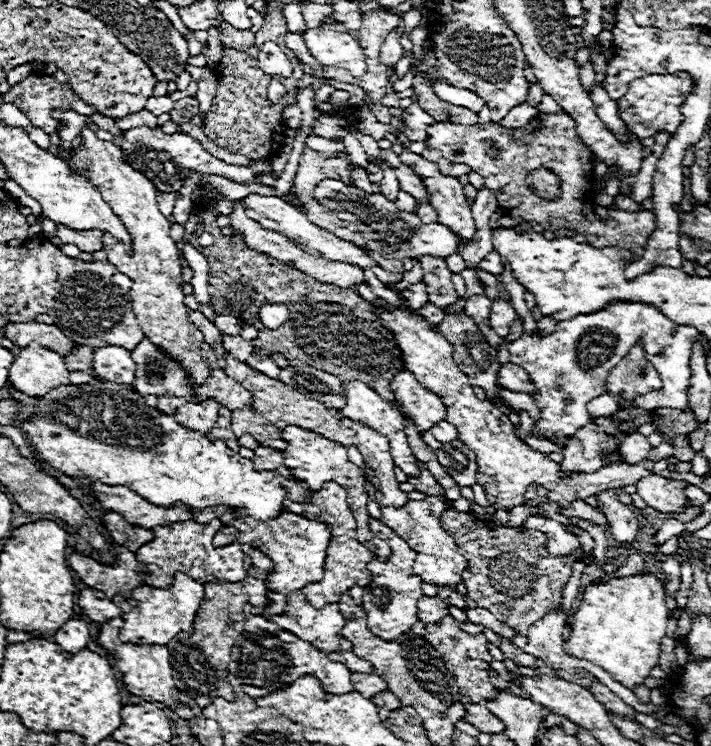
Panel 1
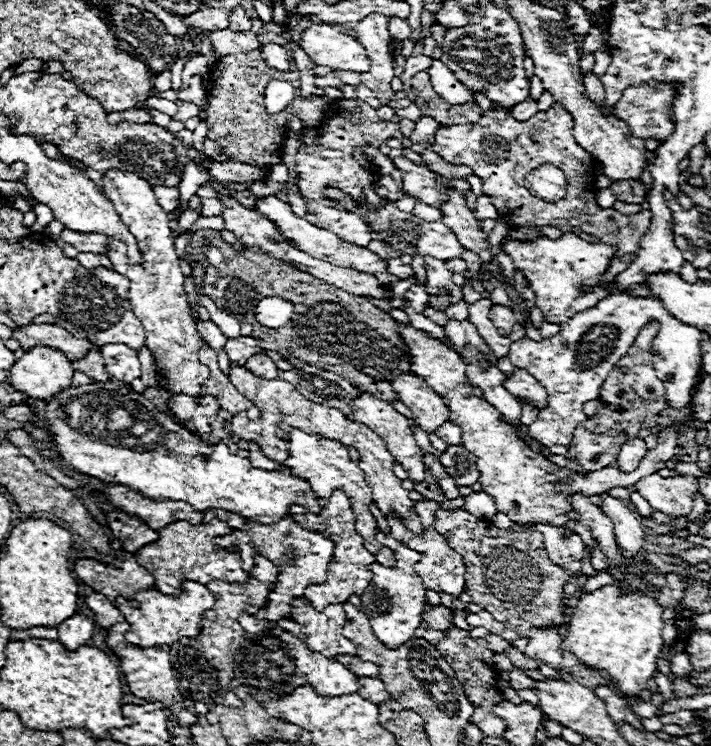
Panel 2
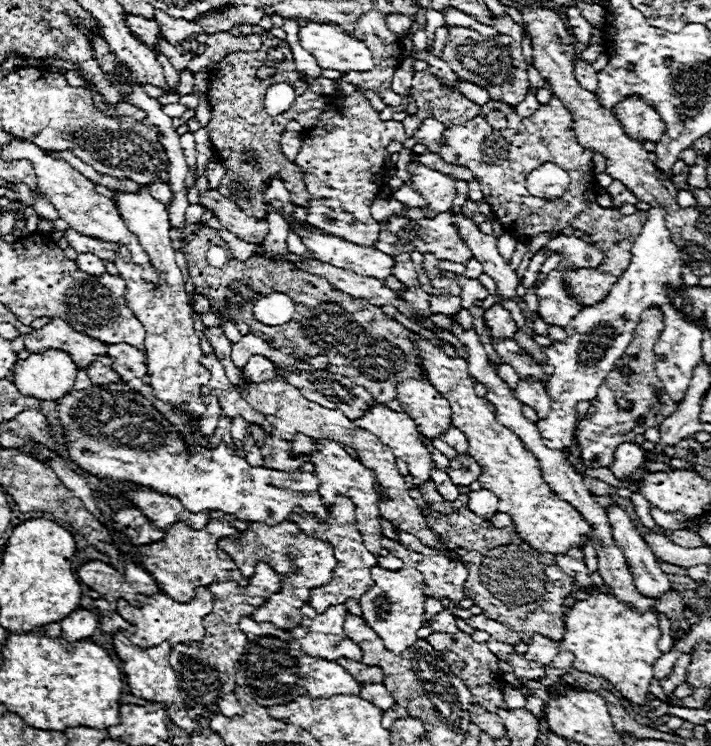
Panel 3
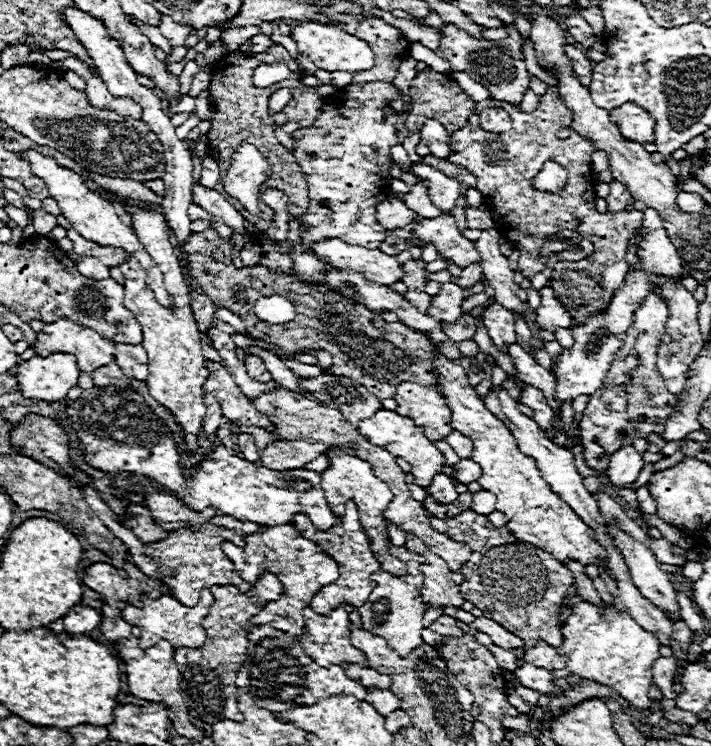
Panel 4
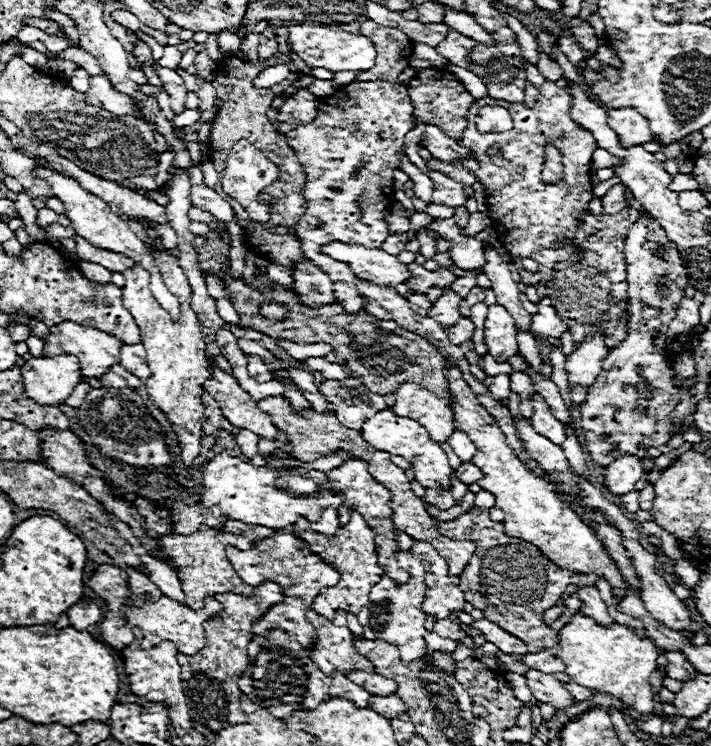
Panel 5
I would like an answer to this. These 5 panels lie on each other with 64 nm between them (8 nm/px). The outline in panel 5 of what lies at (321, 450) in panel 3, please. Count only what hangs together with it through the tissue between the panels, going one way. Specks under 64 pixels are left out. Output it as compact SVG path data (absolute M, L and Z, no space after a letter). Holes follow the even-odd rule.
M348 458L346 462L342 462L338 468L334 468L334 470L330 470L328 474L328 482L330 482L330 486L332 486L332 492L344 492L344 502L346 502L346 506L354 506L356 508L356 512L360 512L360 516L364 518L364 522L374 530L374 534L376 534L376 538L374 538L374 542L376 542L376 552L378 552L378 564L380 564L380 568L388 574L388 576L392 576L392 580L398 580L398 584L404 584L404 582L408 582L408 572L406 570L402 570L400 566L398 566L398 560L394 558L394 552L398 550L396 548L396 540L394 540L394 532L396 532L396 526L394 526L394 522L392 522L392 510L390 510L390 506L388 506L388 502L392 500L392 494L390 494L390 490L384 486L384 484L380 484L380 482L376 482L372 476L370 476L370 472L368 472L368 464L364 462L364 460L360 460L360 458Z

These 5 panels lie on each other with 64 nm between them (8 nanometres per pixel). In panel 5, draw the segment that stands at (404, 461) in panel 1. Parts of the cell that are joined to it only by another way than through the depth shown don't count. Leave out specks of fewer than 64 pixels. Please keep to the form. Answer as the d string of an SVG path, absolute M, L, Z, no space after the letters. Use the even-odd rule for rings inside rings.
M382 410L364 422L360 432L362 432L364 440L368 440L368 444L372 444L372 448L384 448L390 454L406 458L414 466L412 470L414 470L416 482L420 482L424 488L440 488L440 486L448 488L450 486L450 474L454 470L448 466L446 454L442 452L442 448L436 442L430 440L424 426L420 426L416 420L396 416L392 410Z

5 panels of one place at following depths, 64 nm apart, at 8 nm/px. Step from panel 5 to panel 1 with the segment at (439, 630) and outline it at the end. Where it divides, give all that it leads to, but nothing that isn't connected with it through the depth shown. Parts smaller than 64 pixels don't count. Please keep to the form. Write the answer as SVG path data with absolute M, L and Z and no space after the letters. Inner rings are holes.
M422 596L420 598L420 612L418 618L424 624L436 624L440 618L448 614L448 606L438 598L438 596Z

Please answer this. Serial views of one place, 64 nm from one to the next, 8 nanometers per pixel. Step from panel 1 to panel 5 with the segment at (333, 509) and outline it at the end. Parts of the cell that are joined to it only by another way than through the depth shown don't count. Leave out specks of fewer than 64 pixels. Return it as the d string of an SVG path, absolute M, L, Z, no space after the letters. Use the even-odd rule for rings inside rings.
M350 508L350 522L344 524L340 532L336 532L336 536L320 536L312 528L296 528L294 534L306 540L314 554L324 558L328 564L332 564L340 572L340 584L332 588L324 588L324 592L320 592L320 596L316 596L316 600L312 602L312 610L328 620L334 618L334 612L338 608L358 614L360 608L368 602L372 584L378 584L380 574L384 574L382 568L378 566L378 554L374 550L374 532L366 526L362 516L354 512L354 508Z

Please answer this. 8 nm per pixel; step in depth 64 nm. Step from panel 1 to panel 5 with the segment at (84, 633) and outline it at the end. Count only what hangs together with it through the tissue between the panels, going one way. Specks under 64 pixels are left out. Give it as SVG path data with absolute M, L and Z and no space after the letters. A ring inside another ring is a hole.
M76 602L72 604L72 608L68 608L68 620L70 620L70 626L74 626L76 630L86 630L88 626L94 626L102 620L102 610L94 604L94 602Z

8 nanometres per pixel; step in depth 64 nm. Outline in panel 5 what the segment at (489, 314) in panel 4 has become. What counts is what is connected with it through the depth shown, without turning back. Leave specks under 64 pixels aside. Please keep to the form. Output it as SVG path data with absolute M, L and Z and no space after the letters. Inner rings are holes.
M500 304L488 306L488 316L484 322L484 336L486 336L488 352L498 362L506 362L510 356L518 352L516 322L506 312L506 308Z

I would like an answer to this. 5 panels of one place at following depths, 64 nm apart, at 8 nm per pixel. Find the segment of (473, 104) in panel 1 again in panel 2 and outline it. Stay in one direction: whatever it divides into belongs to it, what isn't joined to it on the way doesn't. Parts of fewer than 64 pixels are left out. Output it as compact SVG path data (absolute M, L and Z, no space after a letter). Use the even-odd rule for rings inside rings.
M432 60L428 74L436 92L440 92L440 96L444 96L444 100L448 100L450 104L476 104L474 94L464 88L440 60Z

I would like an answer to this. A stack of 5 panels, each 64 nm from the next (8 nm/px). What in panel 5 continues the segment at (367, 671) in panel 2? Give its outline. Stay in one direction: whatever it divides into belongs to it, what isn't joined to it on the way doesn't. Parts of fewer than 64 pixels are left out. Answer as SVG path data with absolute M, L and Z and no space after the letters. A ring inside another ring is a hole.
M356 670L356 672L348 672L346 674L352 682L360 684L362 688L368 688L368 692L378 694L378 696L386 696L386 694L394 694L396 692L396 682L390 678L384 678L376 672L364 672L364 670Z

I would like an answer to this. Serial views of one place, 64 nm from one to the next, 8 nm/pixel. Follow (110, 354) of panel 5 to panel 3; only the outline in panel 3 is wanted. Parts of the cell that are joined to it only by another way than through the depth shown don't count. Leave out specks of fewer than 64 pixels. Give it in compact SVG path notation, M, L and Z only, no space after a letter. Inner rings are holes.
M54 318L50 324L42 328L32 328L30 334L20 336L20 338L24 340L24 346L30 352L44 352L46 348L60 348L62 352L68 352L72 360L76 360L76 364L82 368L88 366L98 354L100 356L106 354L104 342L76 332L60 318Z

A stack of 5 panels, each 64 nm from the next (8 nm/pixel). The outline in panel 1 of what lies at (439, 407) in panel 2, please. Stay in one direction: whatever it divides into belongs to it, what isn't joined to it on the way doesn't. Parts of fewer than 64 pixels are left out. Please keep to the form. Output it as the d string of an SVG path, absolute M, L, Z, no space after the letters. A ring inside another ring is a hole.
M408 370L398 372L392 378L390 388L394 392L396 402L406 408L410 420L414 422L414 426L420 432L432 428L432 424L446 418L446 406L442 404L440 396L436 396L434 392L424 388L414 378L412 372L408 372Z

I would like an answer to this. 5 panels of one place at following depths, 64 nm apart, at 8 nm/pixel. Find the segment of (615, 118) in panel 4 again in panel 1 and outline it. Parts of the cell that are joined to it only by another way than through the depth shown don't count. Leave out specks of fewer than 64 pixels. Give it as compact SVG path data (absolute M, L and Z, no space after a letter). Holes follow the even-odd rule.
M686 72L684 74L668 74L668 76L652 74L652 76L644 76L640 80L634 80L630 84L630 90L626 92L626 96L622 96L618 100L620 118L626 122L628 130L632 134L636 134L638 138L654 136L658 130L672 134L684 120L680 108L682 108L686 96L692 92L692 88L694 88L694 80Z

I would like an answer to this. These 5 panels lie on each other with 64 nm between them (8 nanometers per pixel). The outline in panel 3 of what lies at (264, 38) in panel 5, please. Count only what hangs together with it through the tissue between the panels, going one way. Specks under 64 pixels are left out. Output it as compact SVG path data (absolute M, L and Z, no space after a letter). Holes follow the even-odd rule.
M218 32L206 36L206 50L200 56L194 56L187 65L193 73L210 72L218 62L232 52L254 52L262 48L260 36L232 36L230 32Z

